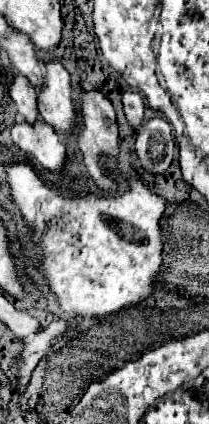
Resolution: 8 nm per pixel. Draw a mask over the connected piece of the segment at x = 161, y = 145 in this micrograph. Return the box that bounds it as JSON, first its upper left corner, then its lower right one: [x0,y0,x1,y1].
[136,116,174,172]

